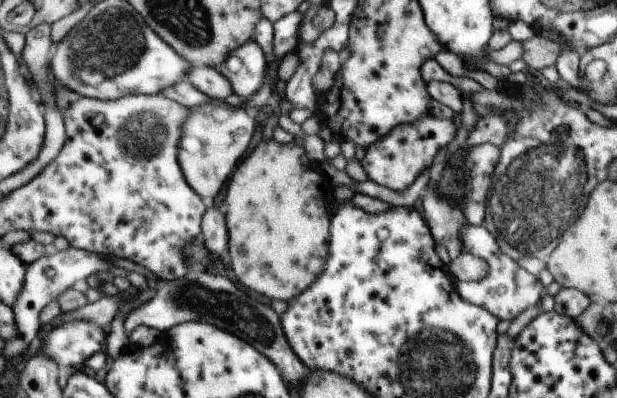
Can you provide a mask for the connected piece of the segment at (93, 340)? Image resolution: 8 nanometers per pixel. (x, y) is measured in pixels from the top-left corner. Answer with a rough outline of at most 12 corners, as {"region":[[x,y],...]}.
{"region":[[98,323],[54,324],[41,351],[58,365],[85,367],[104,351]]}

